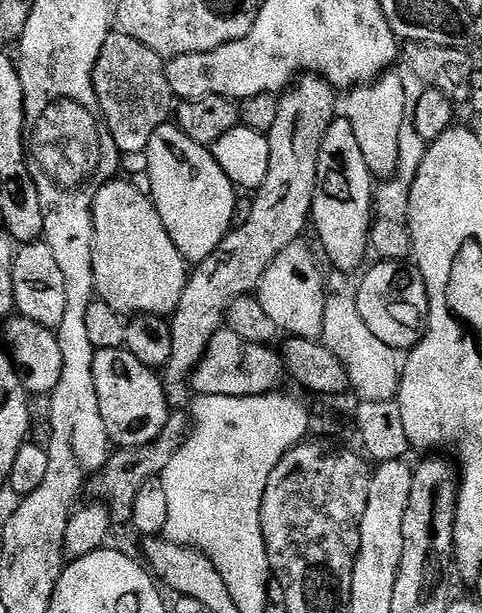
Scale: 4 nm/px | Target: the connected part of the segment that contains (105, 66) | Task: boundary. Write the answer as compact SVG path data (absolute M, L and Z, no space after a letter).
M118 31L107 34L105 45L93 67L91 76L95 103L102 128L109 131L120 154L142 153L146 150L153 131L172 116L173 98L167 82L164 58L143 43Z

